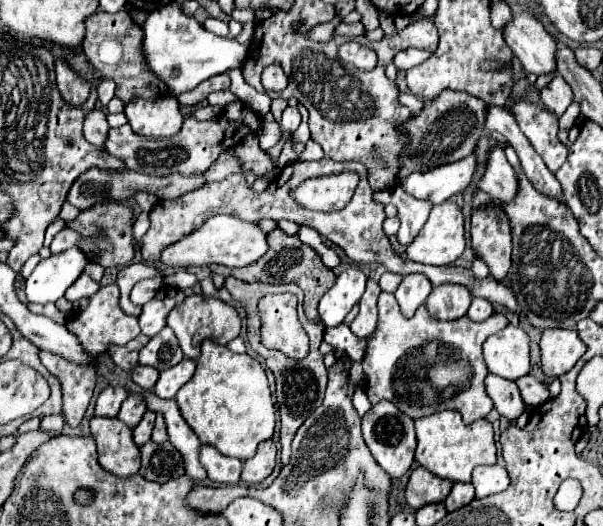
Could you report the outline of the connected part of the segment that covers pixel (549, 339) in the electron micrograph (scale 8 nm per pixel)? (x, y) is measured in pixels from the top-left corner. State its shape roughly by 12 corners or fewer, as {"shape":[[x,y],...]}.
{"shape":[[544,329],[542,371],[564,375],[586,353],[574,329]]}

